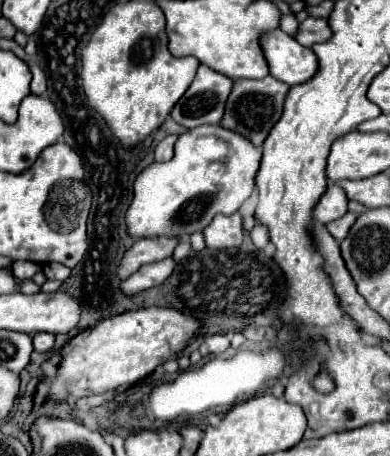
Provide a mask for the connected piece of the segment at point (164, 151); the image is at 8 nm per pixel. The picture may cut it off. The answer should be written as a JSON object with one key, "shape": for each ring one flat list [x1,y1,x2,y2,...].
{"shape":[[166,135,154,149,154,157,156,161,170,161,174,155,174,143,176,143,178,135]]}

